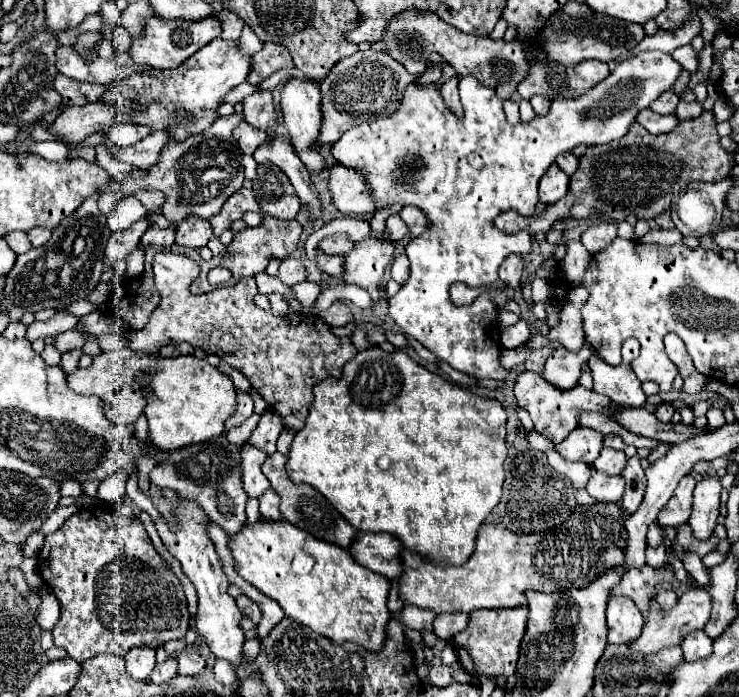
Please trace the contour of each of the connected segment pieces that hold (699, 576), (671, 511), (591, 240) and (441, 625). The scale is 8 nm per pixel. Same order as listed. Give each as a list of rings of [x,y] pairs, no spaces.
[[[693,554],[685,556],[683,566],[685,566],[685,570],[697,580],[699,586],[705,586],[705,584],[709,582],[709,570],[703,566],[703,562],[701,562],[699,556],[693,556]]]
[[[689,474],[685,476],[685,480],[679,482],[677,490],[673,492],[673,496],[669,498],[669,502],[665,504],[665,508],[661,508],[659,516],[657,516],[657,524],[659,526],[681,526],[687,522],[689,514],[691,514],[691,492],[695,488],[695,478]]]
[[[599,224],[587,228],[581,236],[581,242],[591,254],[595,254],[607,244],[611,244],[615,238],[617,238],[617,224]]]
[[[451,612],[451,614],[439,614],[433,626],[433,632],[441,638],[447,640],[455,636],[457,632],[465,630],[465,624],[469,624],[469,614],[467,612]]]

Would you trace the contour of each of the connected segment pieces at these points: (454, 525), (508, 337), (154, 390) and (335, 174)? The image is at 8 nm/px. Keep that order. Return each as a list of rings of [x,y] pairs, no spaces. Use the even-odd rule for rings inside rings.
[[[371,348],[359,352],[349,364],[345,364],[343,378],[335,380],[323,380],[313,388],[313,404],[309,406],[309,414],[305,420],[305,426],[295,434],[289,450],[289,460],[285,464],[287,476],[293,482],[305,482],[317,488],[335,508],[353,524],[357,530],[365,532],[389,532],[393,534],[403,548],[419,554],[423,560],[429,560],[433,564],[441,566],[461,566],[467,562],[471,552],[475,550],[475,536],[483,520],[491,514],[491,510],[497,506],[501,498],[501,486],[505,480],[505,470],[503,462],[507,458],[507,448],[505,448],[505,424],[507,424],[507,414],[503,406],[497,400],[491,398],[479,398],[469,390],[459,388],[457,384],[447,382],[435,372],[429,372],[421,364],[417,364],[411,356],[405,352],[385,352],[381,348]]]
[[[519,320],[517,324],[501,330],[501,346],[503,348],[517,348],[517,346],[525,344],[529,340],[529,336],[531,336],[531,332],[529,332],[525,320]]]
[[[195,356],[157,358],[157,362],[141,376],[149,422],[149,440],[161,452],[179,450],[197,442],[205,442],[225,432],[225,420],[235,410],[235,386],[217,368]]]
[[[335,164],[329,168],[327,184],[333,196],[333,204],[343,216],[365,216],[375,212],[375,202],[367,194],[365,180],[361,180],[359,172]]]

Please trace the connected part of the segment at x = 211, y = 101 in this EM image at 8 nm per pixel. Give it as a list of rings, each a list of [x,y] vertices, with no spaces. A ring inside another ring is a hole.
[[[215,38],[211,40],[201,52],[195,52],[181,68],[169,68],[169,70],[157,70],[151,68],[149,72],[141,70],[133,76],[127,76],[121,80],[121,84],[107,84],[109,92],[101,96],[99,102],[103,104],[117,104],[121,96],[127,100],[137,100],[141,108],[137,108],[137,116],[133,116],[133,124],[143,124],[151,130],[165,130],[169,132],[169,142],[181,142],[189,136],[205,132],[215,120],[217,110],[225,102],[223,98],[241,82],[247,80],[247,74],[251,70],[251,58],[241,56],[237,52],[235,40],[223,40]],[[177,110],[189,112],[185,120],[177,118]]]

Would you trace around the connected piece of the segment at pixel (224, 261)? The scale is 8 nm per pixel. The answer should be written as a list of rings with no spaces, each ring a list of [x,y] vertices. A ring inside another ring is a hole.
[[[263,216],[263,222],[261,222],[259,226],[255,226],[255,228],[245,228],[245,230],[241,230],[241,232],[237,232],[237,234],[233,236],[233,242],[225,248],[225,250],[227,250],[227,256],[225,256],[225,258],[213,258],[213,260],[209,260],[209,262],[203,260],[201,274],[199,274],[199,278],[191,284],[191,292],[193,292],[193,294],[205,294],[205,292],[209,292],[209,290],[213,288],[213,286],[207,282],[207,272],[209,272],[213,266],[217,266],[217,264],[221,264],[221,266],[225,266],[225,268],[231,270],[233,278],[229,280],[229,284],[235,284],[235,282],[239,282],[239,280],[243,280],[243,278],[247,278],[247,276],[255,276],[255,274],[263,272],[263,270],[267,268],[267,264],[269,264],[271,258],[277,258],[277,260],[287,258],[287,256],[297,248],[299,236],[301,236],[301,224],[299,224],[297,220],[277,220],[277,218],[271,218],[271,216]]]

